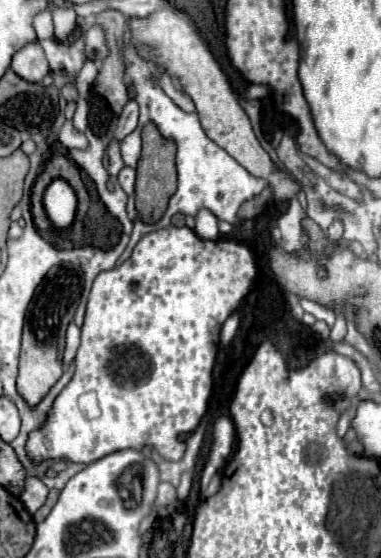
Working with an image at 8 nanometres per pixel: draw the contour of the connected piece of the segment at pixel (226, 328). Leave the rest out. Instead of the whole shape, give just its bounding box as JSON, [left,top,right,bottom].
[220,312,240,346]

